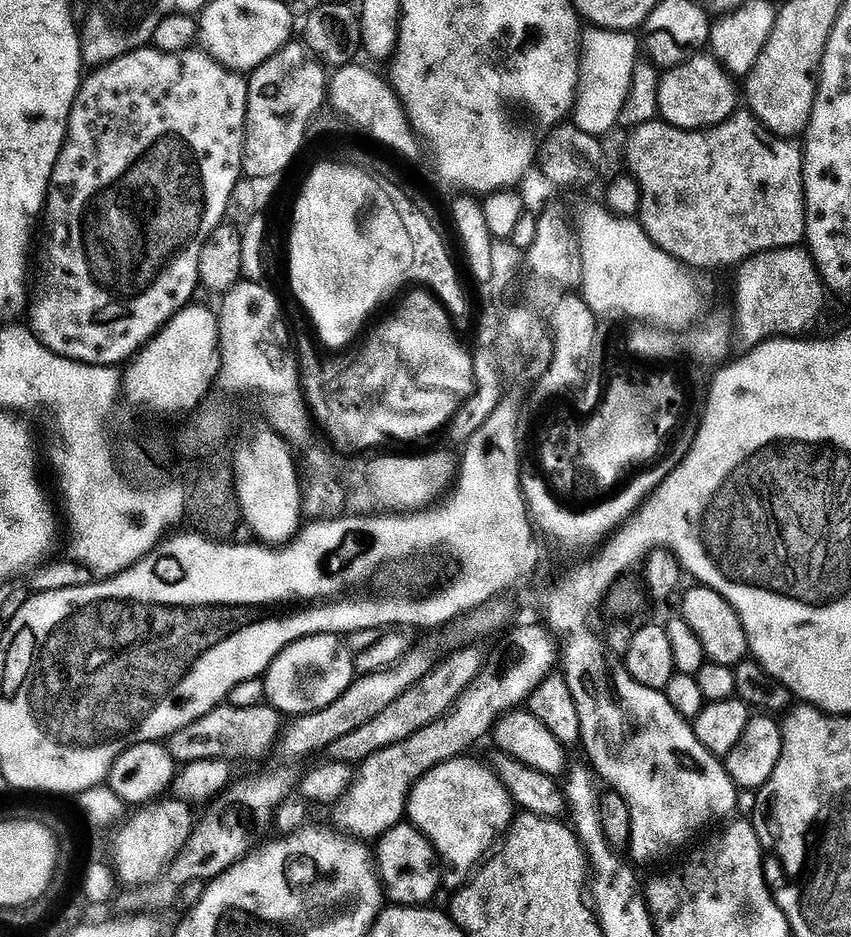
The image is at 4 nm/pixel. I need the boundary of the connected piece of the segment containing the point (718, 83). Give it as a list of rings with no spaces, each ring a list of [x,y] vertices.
[[[701,54],[682,66],[669,68],[659,77],[659,119],[688,132],[715,128],[737,111],[736,88],[732,83],[733,77],[724,71],[720,61],[711,54]]]

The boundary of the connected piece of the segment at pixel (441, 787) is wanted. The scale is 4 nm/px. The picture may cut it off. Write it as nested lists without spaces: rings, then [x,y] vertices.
[[[471,758],[447,760],[430,769],[415,781],[406,801],[406,816],[410,823],[432,843],[436,855],[445,865],[452,868],[477,867],[489,855],[492,843],[501,839],[502,833],[514,819],[514,805],[499,775],[484,764],[475,764]]]

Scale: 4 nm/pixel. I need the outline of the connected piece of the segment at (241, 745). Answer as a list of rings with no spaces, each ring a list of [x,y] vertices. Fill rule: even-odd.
[[[223,704],[210,714],[196,719],[182,730],[176,731],[166,742],[173,760],[185,766],[204,760],[257,760],[266,759],[280,736],[279,713],[275,707],[259,704],[254,707],[235,708]]]

